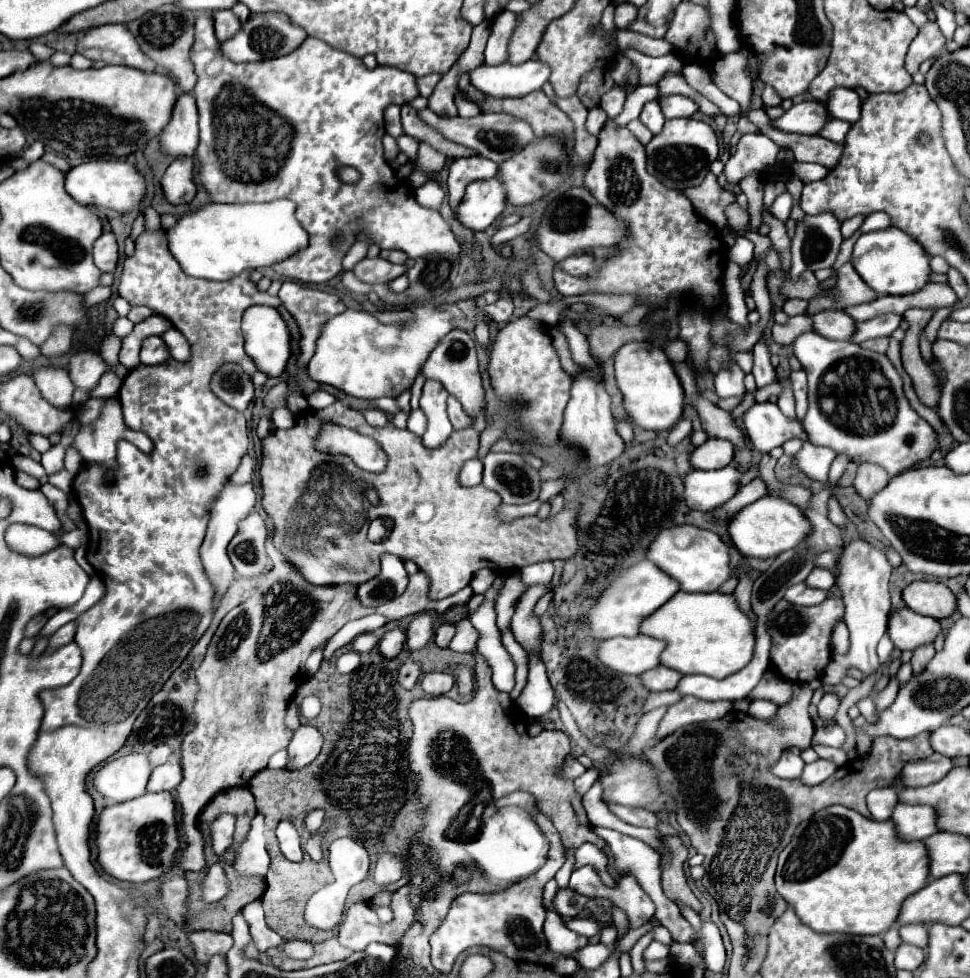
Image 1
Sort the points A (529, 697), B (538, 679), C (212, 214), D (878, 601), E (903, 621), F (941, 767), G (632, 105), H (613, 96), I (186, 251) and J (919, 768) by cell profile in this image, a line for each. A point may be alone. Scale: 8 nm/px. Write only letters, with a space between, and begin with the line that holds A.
A B
C I
D
E
F J
G
H

